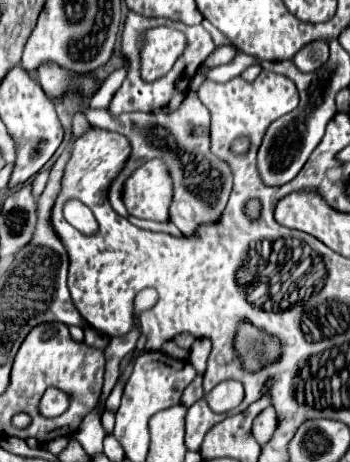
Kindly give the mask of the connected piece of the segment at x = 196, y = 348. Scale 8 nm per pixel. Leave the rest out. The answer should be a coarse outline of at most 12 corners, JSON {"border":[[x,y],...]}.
{"border":[[197,338],[189,350],[193,368],[205,372],[212,348],[208,338]]}

